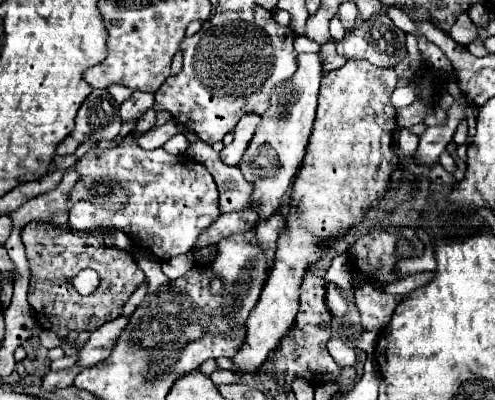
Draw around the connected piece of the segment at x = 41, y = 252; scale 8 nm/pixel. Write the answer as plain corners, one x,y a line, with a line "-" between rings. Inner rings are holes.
34,220
22,228
22,244
26,248
26,258
30,264
28,302
34,308
36,316
42,318
38,320
40,328
54,330
64,340
68,338
68,332
92,332
104,322
118,318
128,296
146,280
134,256
116,246
108,246
102,234
60,230
50,222
-
84,268
92,268
100,276
100,284
90,296
80,296
68,282

